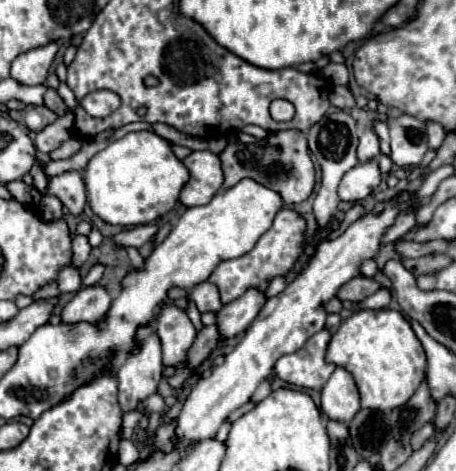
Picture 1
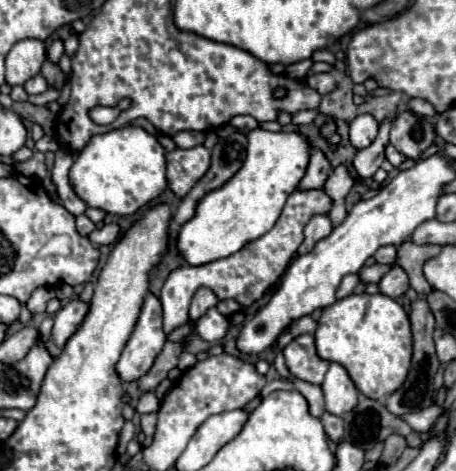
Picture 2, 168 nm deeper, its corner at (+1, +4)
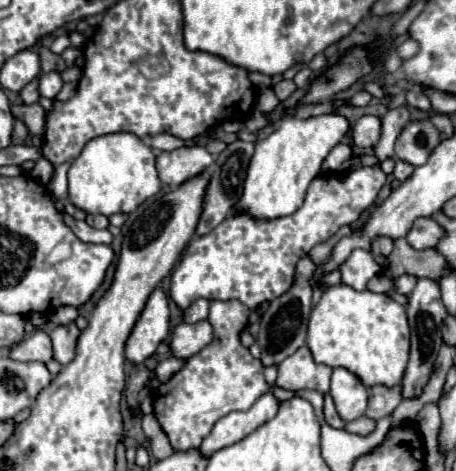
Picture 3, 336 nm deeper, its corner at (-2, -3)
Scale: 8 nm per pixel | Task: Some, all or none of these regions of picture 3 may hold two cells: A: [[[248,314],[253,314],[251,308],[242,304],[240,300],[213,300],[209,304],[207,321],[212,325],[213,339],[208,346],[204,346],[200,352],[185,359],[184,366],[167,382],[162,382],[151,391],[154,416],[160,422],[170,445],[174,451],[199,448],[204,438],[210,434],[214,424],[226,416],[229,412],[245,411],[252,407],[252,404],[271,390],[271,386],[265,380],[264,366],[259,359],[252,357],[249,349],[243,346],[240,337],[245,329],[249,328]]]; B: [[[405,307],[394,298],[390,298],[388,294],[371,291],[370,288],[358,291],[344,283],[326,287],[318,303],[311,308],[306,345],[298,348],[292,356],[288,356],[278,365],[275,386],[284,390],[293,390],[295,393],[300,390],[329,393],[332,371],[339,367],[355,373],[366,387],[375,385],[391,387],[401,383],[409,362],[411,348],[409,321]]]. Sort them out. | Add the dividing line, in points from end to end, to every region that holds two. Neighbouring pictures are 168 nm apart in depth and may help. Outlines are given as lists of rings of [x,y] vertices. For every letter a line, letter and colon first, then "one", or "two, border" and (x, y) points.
A: one
B: two, border (304, 345), (316, 362), (325, 363), (333, 368)

